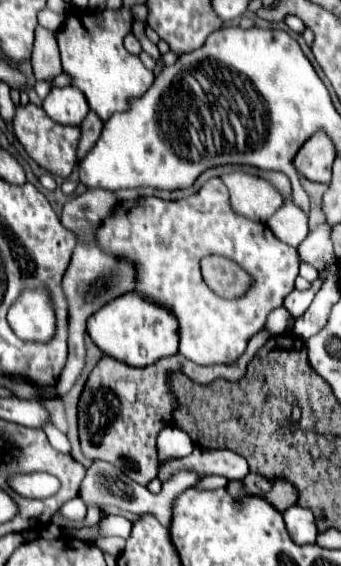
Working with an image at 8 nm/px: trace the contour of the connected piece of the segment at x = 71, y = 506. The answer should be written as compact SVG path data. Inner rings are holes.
M79 496L63 504L63 516L69 520L83 520L85 514L87 514L87 506Z

